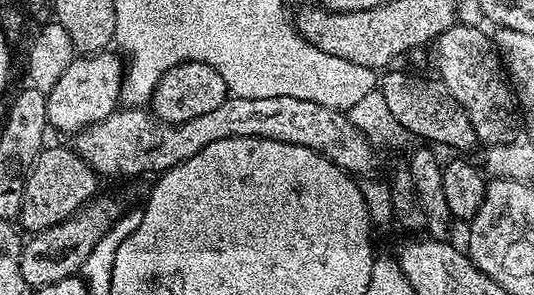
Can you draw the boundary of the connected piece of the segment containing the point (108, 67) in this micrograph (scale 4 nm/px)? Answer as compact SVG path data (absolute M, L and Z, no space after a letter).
M107 49L99 55L76 57L68 69L64 69L60 81L46 92L46 122L58 131L77 132L83 127L104 121L113 111L119 110L122 97L124 59L121 54Z

